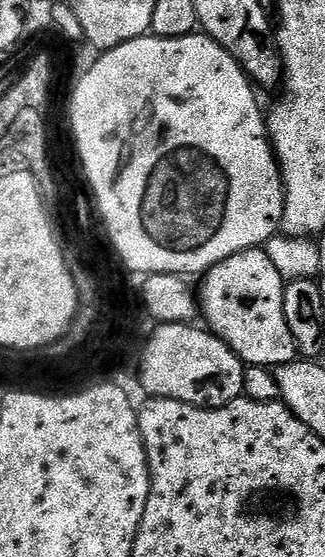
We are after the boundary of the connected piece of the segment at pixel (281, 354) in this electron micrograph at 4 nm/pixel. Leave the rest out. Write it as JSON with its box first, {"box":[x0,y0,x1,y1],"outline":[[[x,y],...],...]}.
{"box":[196,248,299,368],"outline":[[[250,248],[246,252],[236,254],[211,268],[201,280],[202,289],[197,289],[196,299],[200,305],[201,315],[206,315],[205,327],[221,338],[239,356],[243,364],[270,368],[294,363],[299,351],[292,338],[292,330],[288,330],[288,318],[284,318],[286,284],[266,251],[262,248]]]}

